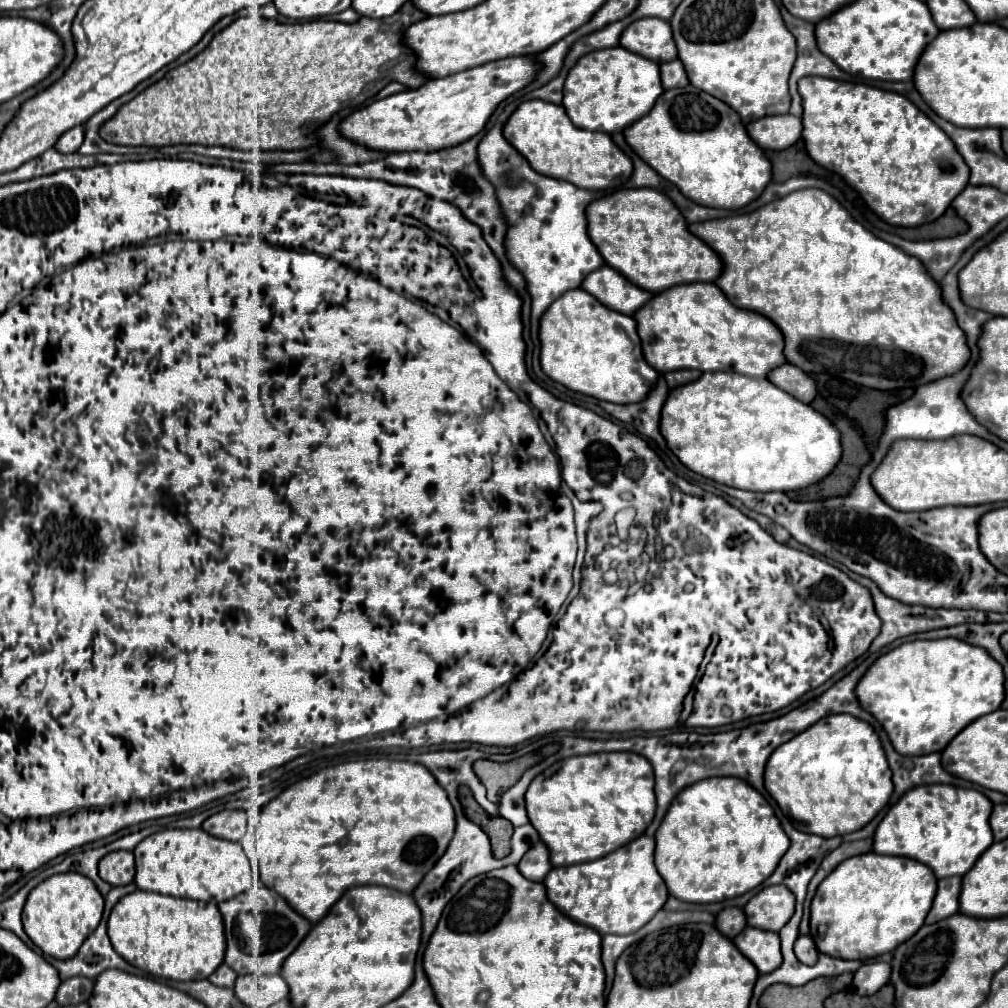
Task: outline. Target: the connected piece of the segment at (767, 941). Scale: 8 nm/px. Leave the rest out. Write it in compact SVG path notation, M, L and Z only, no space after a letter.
M747 926L737 938L733 938L733 944L745 954L745 958L749 958L749 962L753 962L759 974L769 974L781 964L781 944L775 932Z

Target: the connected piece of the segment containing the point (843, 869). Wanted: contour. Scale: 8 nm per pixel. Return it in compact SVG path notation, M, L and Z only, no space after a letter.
M873 852L847 858L817 888L811 902L811 938L821 954L841 960L893 952L923 926L935 892L937 878L917 860Z

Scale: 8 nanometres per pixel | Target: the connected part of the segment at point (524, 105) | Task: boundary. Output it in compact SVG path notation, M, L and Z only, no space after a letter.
M521 102L505 122L503 136L519 154L527 158L533 170L551 178L555 176L565 182L573 182L579 188L617 190L629 180L633 172L631 160L619 150L609 134L577 128L573 122L569 122L565 108L551 102Z

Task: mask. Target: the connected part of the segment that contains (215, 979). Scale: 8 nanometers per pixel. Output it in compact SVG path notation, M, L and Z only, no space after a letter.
M221 964L211 976L209 976L209 982L211 984L215 984L215 986L223 986L223 988L233 988L233 982L235 982L235 978L237 978L237 974L229 968L229 966L225 966L225 964Z

